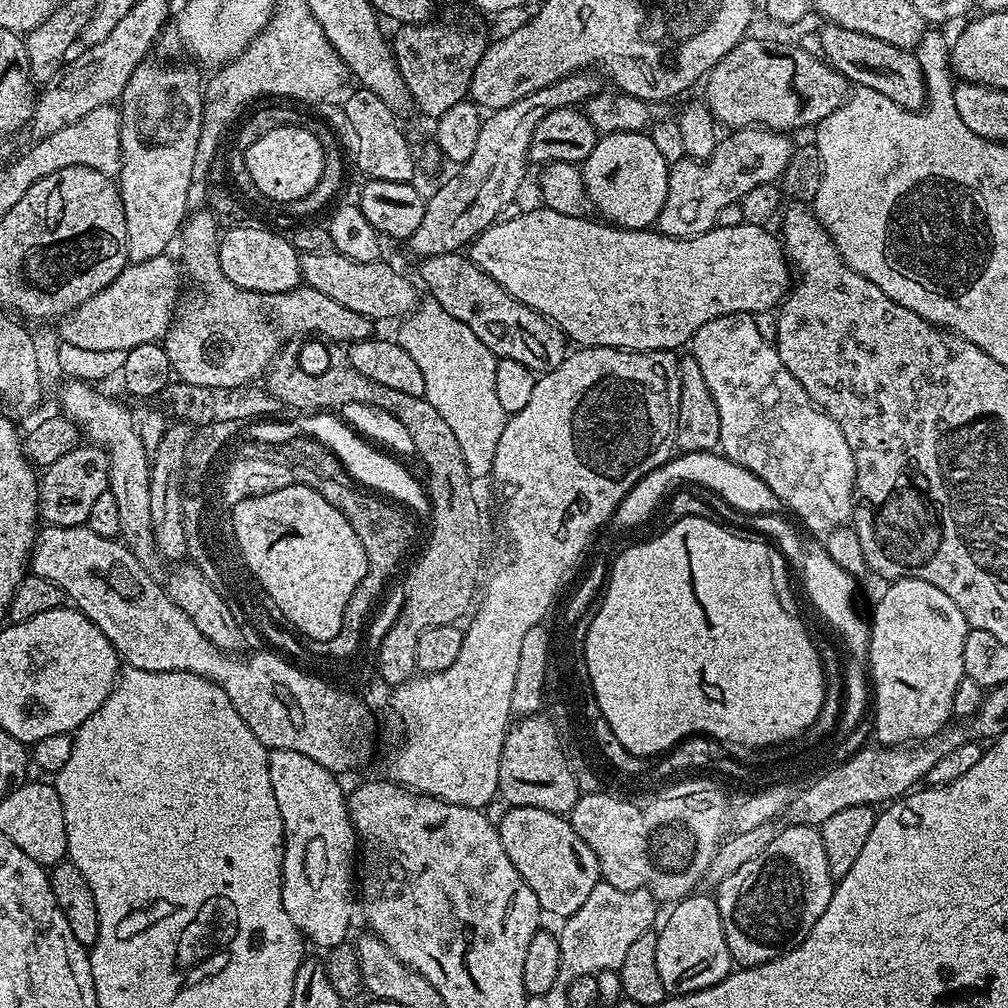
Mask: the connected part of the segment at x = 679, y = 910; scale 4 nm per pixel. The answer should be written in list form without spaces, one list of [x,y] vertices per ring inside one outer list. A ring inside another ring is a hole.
[[[693,894],[684,900],[675,901],[671,905],[672,913],[664,924],[664,929],[656,932],[658,942],[658,975],[662,977],[662,986],[668,996],[685,996],[698,990],[706,990],[733,971],[734,961],[730,954],[730,946],[726,946],[726,934],[722,930],[722,914],[718,914],[718,906],[711,895]]]

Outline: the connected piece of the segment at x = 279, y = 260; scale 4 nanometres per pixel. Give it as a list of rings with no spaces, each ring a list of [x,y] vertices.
[[[237,226],[229,228],[221,235],[218,258],[220,269],[234,286],[262,294],[290,292],[301,287],[300,258],[291,239],[287,235],[279,236],[268,228],[248,228]]]

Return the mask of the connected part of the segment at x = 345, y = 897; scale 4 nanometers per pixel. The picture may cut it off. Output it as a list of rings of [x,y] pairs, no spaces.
[[[271,749],[268,765],[270,786],[284,827],[282,906],[286,906],[286,914],[290,914],[294,926],[298,926],[300,935],[309,945],[332,949],[349,939],[352,915],[358,912],[358,841],[348,813],[346,788],[336,781],[339,780],[337,773],[326,770],[326,766],[318,766],[314,758],[306,758],[306,754],[298,754],[295,750]]]

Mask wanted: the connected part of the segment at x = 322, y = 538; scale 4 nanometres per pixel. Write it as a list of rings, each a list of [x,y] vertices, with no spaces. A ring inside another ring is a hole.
[[[294,484],[274,490],[274,494],[255,496],[248,504],[240,504],[240,508],[236,508],[236,532],[240,532],[240,544],[244,544],[248,564],[256,568],[265,582],[270,582],[272,597],[278,598],[286,612],[296,612],[296,618],[302,616],[320,626],[320,636],[328,636],[328,630],[336,626],[336,612],[343,612],[346,594],[352,585],[360,585],[368,573],[366,550],[362,542],[358,542],[358,534],[354,534],[354,526],[350,526],[347,518],[330,506],[322,494],[304,484]]]

